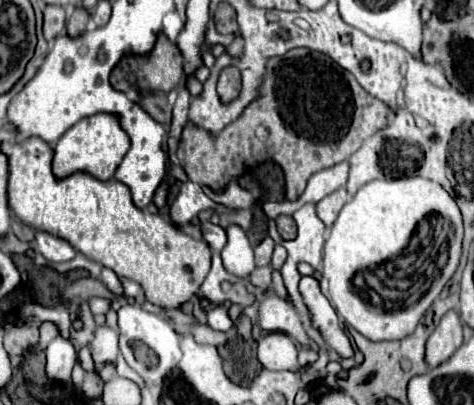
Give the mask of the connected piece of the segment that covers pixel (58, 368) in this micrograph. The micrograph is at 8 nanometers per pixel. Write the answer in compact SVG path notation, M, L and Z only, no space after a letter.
M61 336L53 338L45 350L47 354L47 378L67 384L71 378L71 370L77 360L77 352L73 344Z

